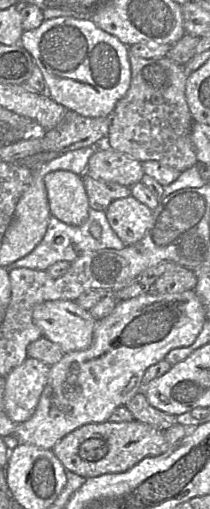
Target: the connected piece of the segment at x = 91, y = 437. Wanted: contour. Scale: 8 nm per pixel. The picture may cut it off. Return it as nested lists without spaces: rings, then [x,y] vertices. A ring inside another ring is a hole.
[[[132,420],[84,425],[60,439],[52,451],[67,472],[89,479],[105,474],[125,472],[142,459],[161,455],[168,449],[170,445],[164,436],[164,430]]]

